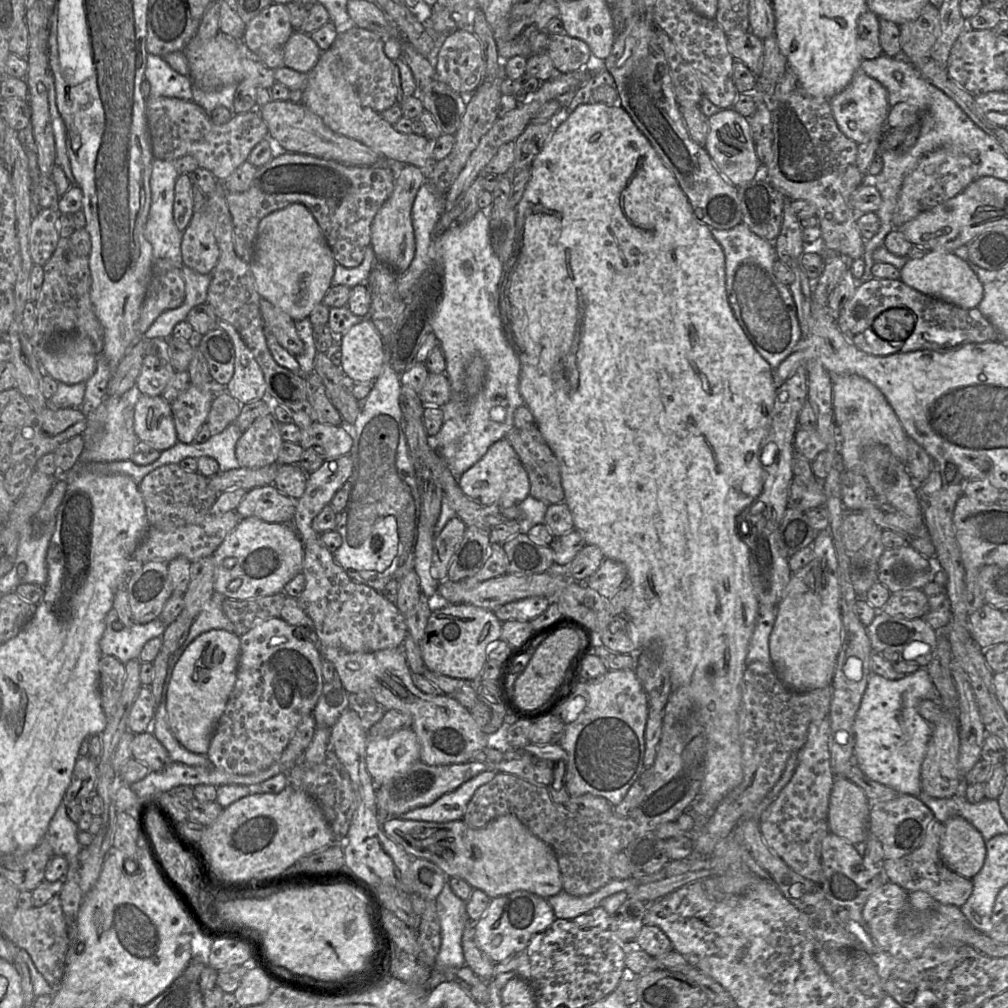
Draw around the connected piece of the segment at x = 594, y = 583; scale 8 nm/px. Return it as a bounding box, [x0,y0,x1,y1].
[583,559,628,599]

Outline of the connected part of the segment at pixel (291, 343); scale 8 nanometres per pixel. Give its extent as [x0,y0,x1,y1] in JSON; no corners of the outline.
[260,299,304,356]

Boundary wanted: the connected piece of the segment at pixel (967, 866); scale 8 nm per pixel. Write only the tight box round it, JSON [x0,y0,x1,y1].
[939,818,985,879]

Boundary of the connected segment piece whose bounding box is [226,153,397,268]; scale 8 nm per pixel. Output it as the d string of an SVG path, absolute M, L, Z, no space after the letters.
M283 153L272 158L257 169L248 190L226 194L236 255L249 264L254 253L259 222L270 213L291 204L301 204L316 220L335 262L346 268L359 266L371 245L372 221L394 190L397 170L391 170L382 161L386 160L381 159L371 167L354 167L299 153Z

